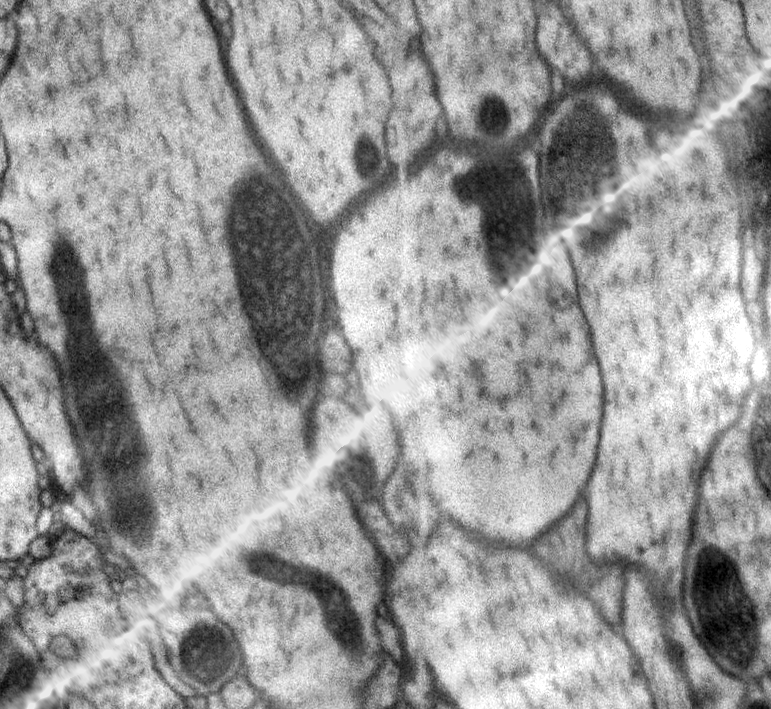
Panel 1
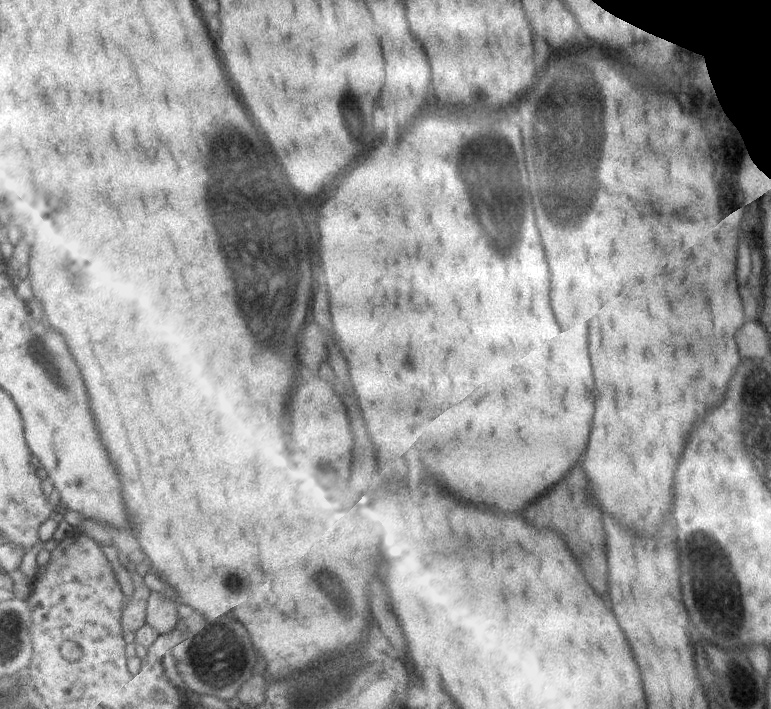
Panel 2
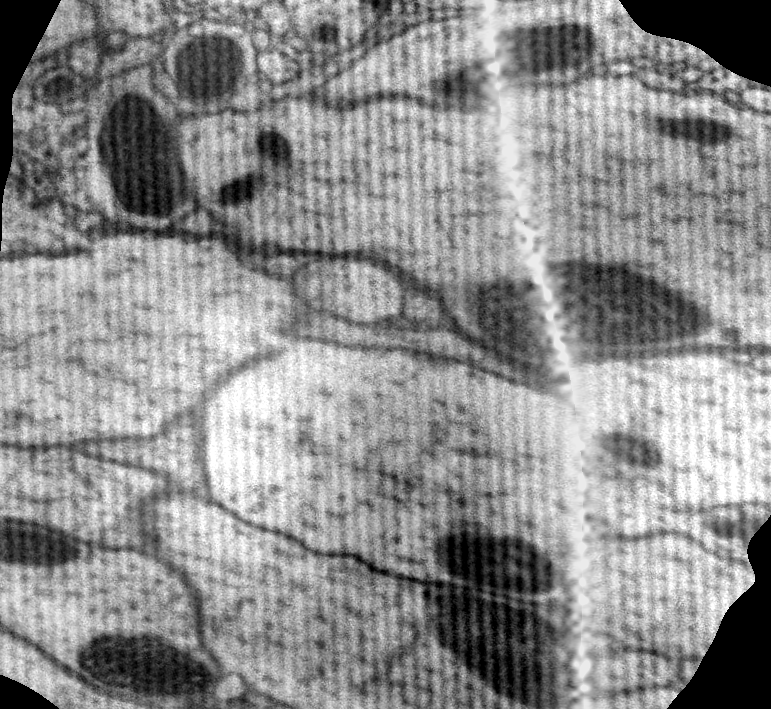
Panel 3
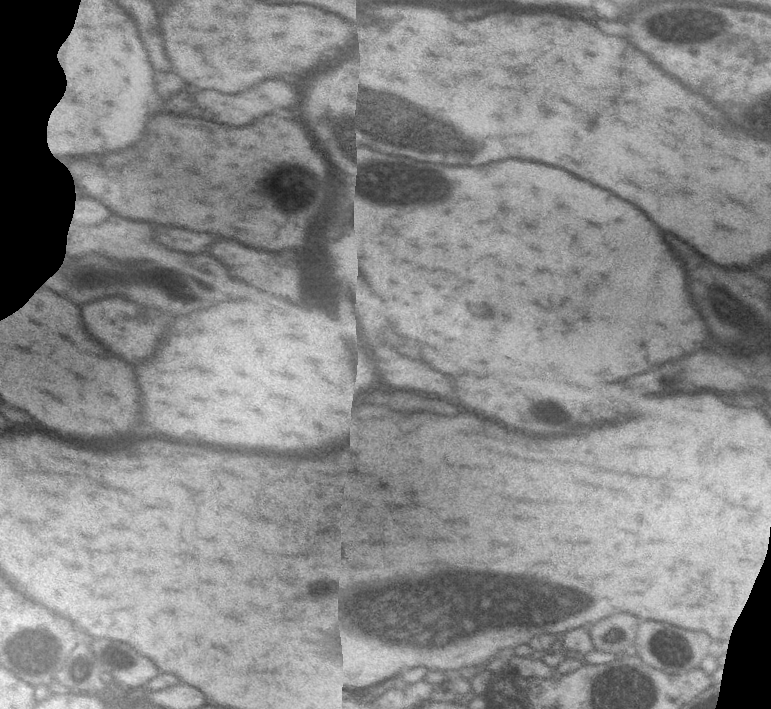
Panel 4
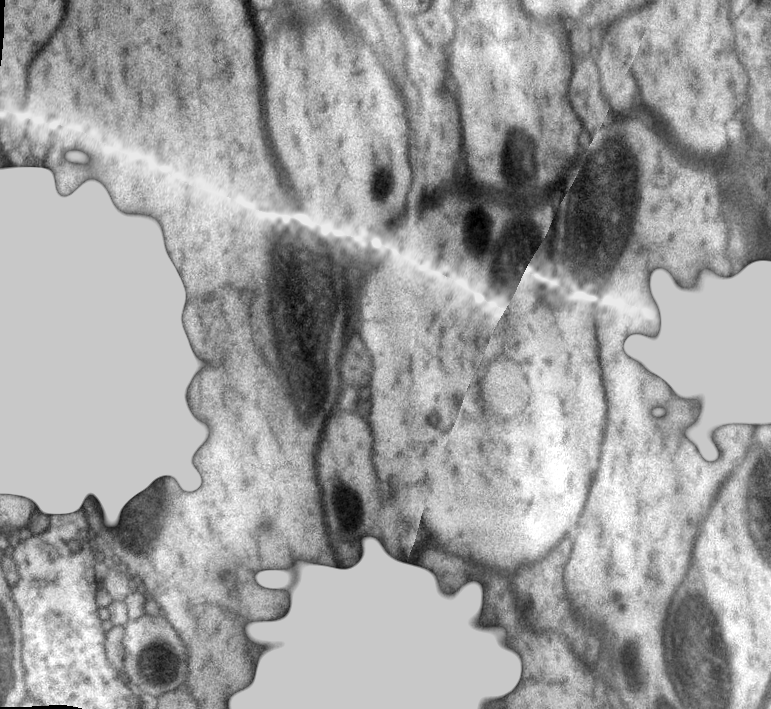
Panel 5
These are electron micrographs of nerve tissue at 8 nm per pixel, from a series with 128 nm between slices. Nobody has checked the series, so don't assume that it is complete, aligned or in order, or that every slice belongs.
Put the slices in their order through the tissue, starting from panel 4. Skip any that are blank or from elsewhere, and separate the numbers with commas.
4, 5, 1, 2, 3

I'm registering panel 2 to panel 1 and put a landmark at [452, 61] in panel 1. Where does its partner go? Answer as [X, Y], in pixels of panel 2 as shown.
[442, 53]

